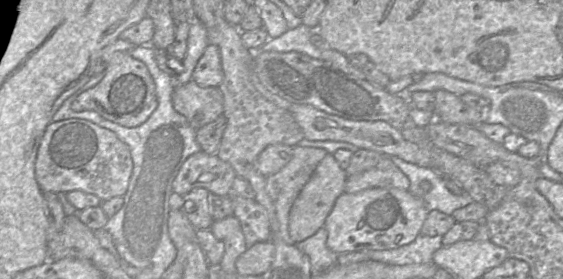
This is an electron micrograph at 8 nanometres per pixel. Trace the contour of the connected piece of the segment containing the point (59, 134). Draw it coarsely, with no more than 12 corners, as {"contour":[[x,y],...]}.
{"contour":[[79,118],[52,121],[35,160],[43,192],[127,192],[129,146]]}

